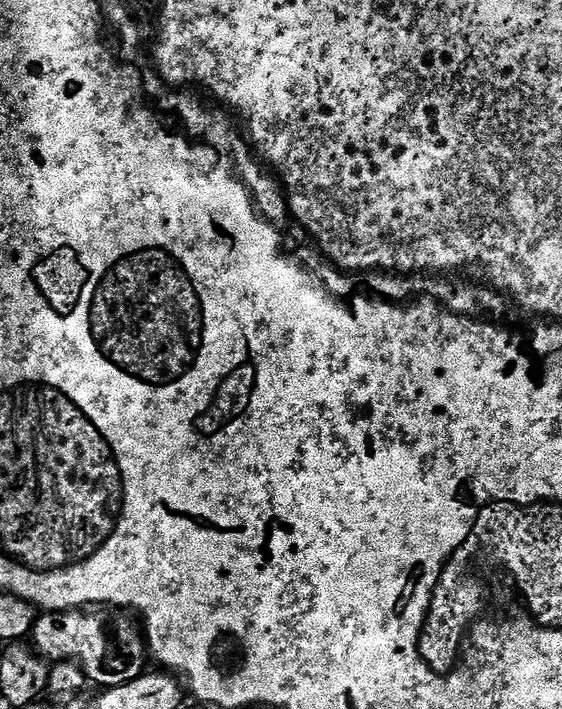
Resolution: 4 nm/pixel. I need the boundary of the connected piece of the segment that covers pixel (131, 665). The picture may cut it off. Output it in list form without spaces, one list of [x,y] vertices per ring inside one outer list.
[[[73,610],[37,615],[30,633],[31,647],[37,656],[48,662],[77,661],[89,681],[97,684],[97,689],[107,690],[134,682],[134,678],[144,675],[144,660],[149,659],[141,625],[135,619],[120,620],[115,624],[107,614],[104,610]]]

